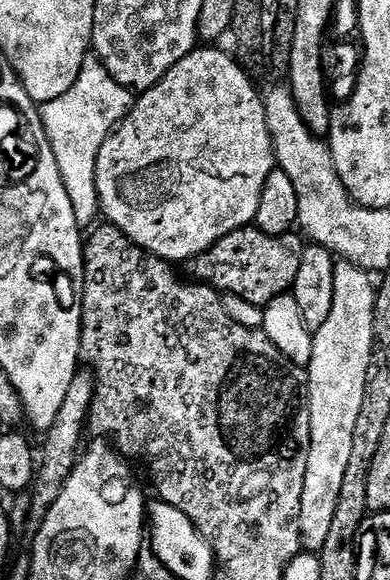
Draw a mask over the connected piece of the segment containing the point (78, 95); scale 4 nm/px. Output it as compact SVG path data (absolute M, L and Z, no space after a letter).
M90 54L82 64L75 84L65 94L59 94L59 98L40 105L39 124L49 139L49 147L54 151L54 162L58 164L59 174L62 175L65 198L71 209L72 219L74 216L81 228L88 229L94 223L92 220L98 219L101 210L95 182L99 150L105 139L133 108L134 103L134 93L119 86L119 82L111 78L100 58L96 54Z

